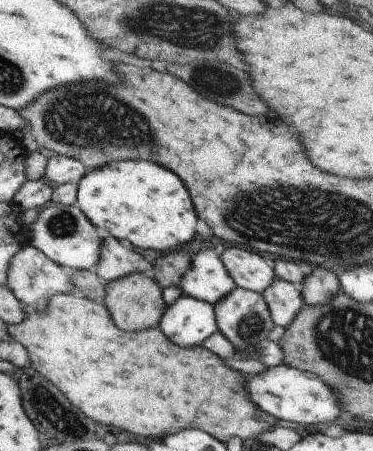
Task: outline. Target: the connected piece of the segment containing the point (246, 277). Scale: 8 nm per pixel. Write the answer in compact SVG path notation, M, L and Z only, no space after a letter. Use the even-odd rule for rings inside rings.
M233 245L223 250L220 258L240 288L264 293L279 278L275 267L272 268L266 258L252 250Z

